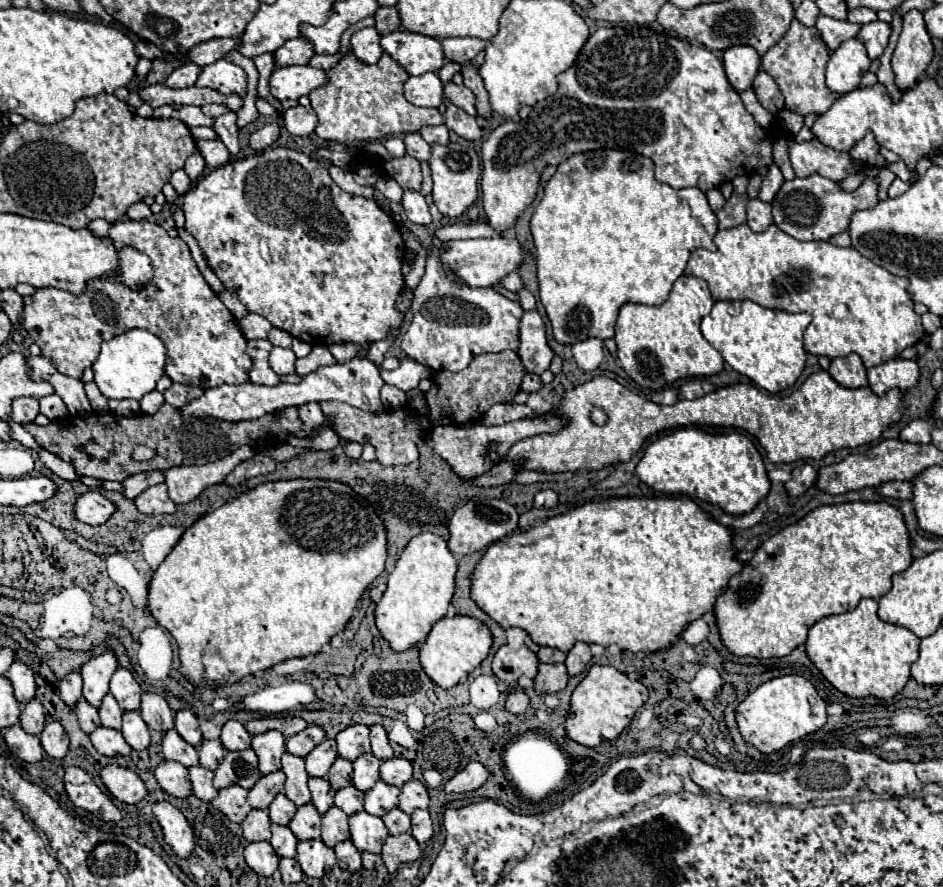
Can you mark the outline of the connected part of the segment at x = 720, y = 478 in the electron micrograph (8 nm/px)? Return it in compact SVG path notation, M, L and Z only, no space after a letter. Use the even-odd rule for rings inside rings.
M679 428L649 444L635 474L657 492L699 498L735 516L751 512L771 490L763 456L743 432L711 434L701 428Z

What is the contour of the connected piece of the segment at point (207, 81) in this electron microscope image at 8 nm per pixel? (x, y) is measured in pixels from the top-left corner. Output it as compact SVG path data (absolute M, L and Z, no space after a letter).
M217 60L215 64L203 66L197 86L205 86L205 88L217 90L221 94L241 94L241 98L245 98L247 76L239 66L235 66L227 60Z

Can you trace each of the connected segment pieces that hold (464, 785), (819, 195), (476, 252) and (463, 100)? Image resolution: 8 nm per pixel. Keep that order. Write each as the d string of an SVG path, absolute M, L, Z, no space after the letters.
M469 762L443 786L445 792L469 792L477 790L489 778L489 770L481 762Z
M813 174L807 178L795 178L781 186L777 196L773 198L773 218L775 224L795 240L829 240L831 236L849 230L849 218L855 212L873 208L877 204L879 204L877 178L865 176L865 180L857 190L847 192L837 182Z
M499 236L499 238L479 238L479 240L451 240L451 242L445 242L449 244L449 250L445 250L441 254L441 260L445 266L449 266L465 284L469 286L479 286L479 288L487 288L487 286L497 286L501 282L501 278L505 278L507 274L515 272L521 262L523 262L523 248L521 248L521 242L513 236Z
M453 82L445 84L445 98L447 98L451 104L463 108L467 114L477 116L477 108L473 106L473 92L471 92L467 86L457 86L457 84L453 84Z

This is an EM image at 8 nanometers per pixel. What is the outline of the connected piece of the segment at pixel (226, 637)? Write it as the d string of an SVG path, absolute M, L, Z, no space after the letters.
M293 478L293 480L279 480L279 482L265 482L257 488L241 494L239 498L227 502L225 506L201 516L193 526L187 528L179 544L173 548L173 552L163 560L163 564L155 570L151 584L149 584L149 610L153 618L171 632L171 636L177 640L179 656L181 656L181 672L195 684L207 684L207 686L223 686L223 684L235 684L243 676L267 670L283 660L297 658L297 656L311 656L321 652L329 640L343 632L349 620L353 618L353 610L357 608L357 602L361 600L367 586L381 576L385 570L387 560L387 530L385 522L377 516L373 506L365 502L351 486L345 486L343 482L333 480L309 480L309 478Z

